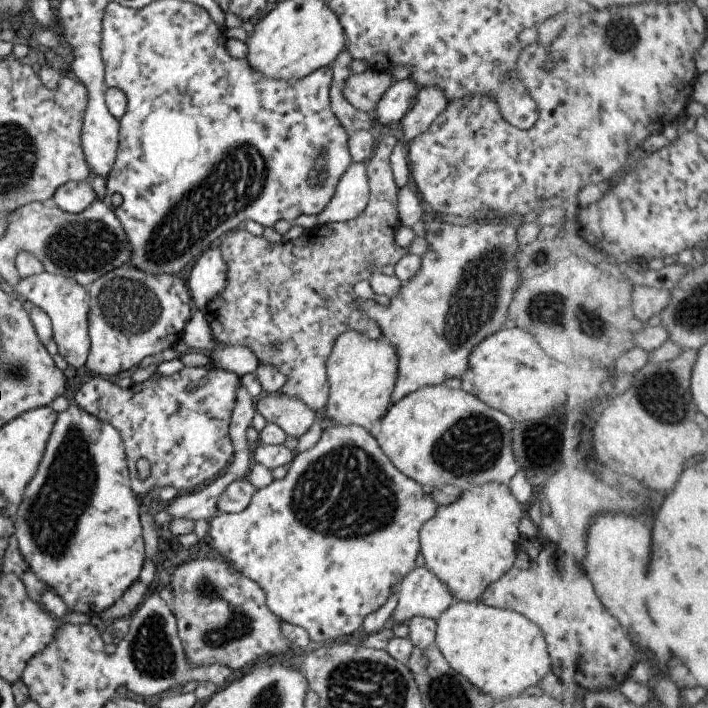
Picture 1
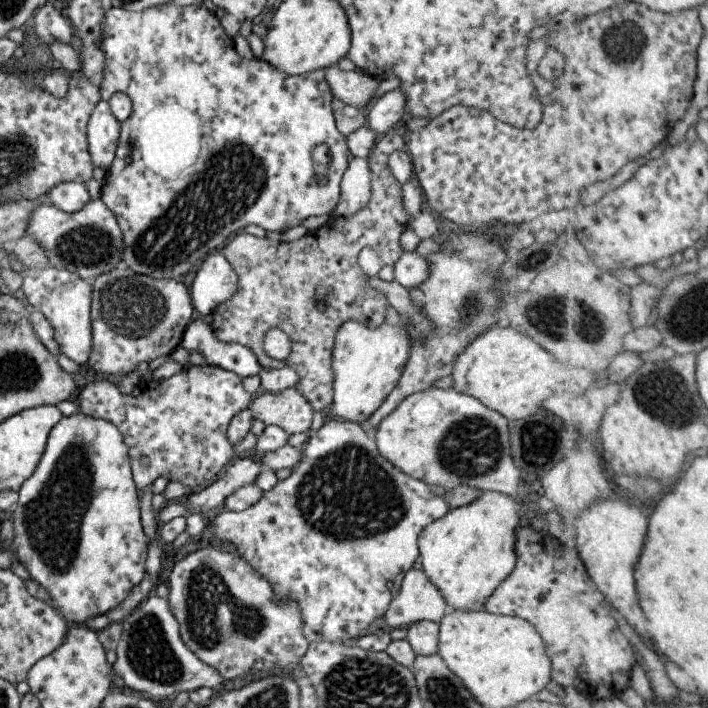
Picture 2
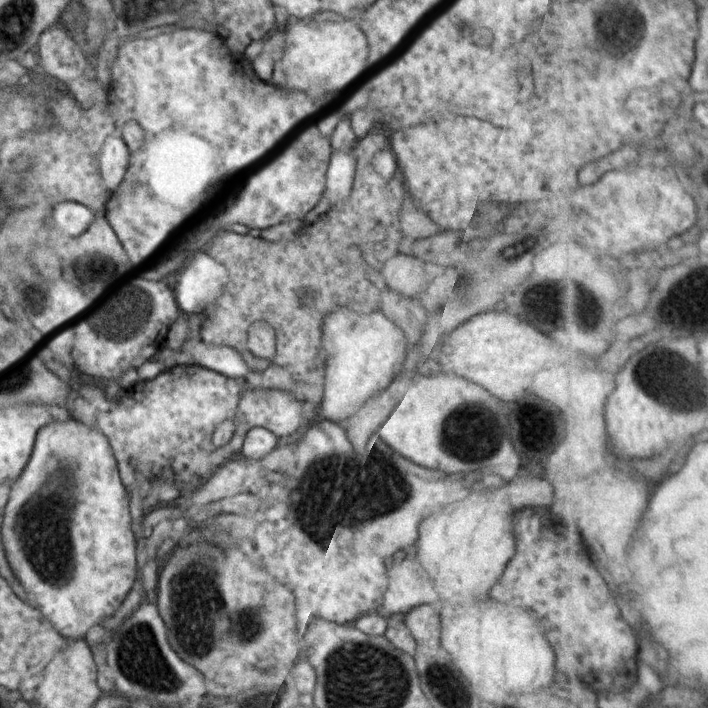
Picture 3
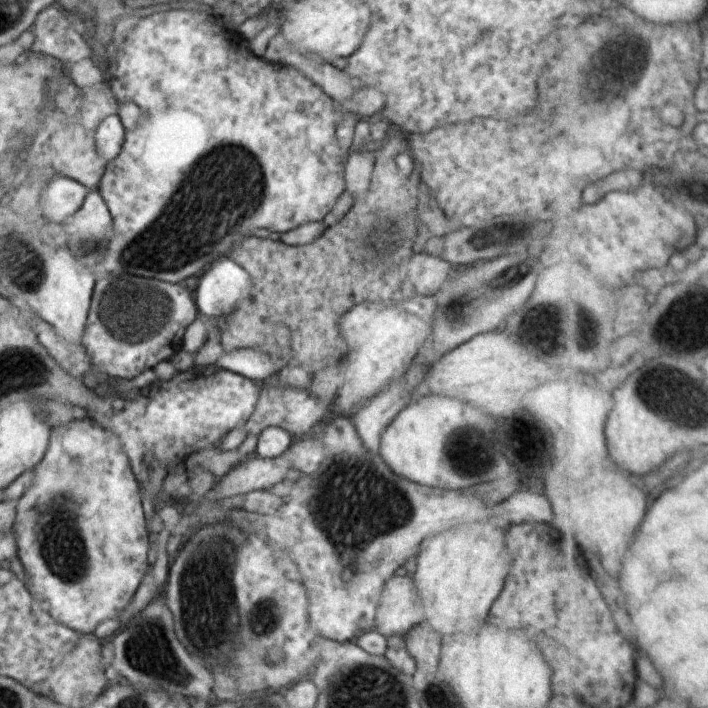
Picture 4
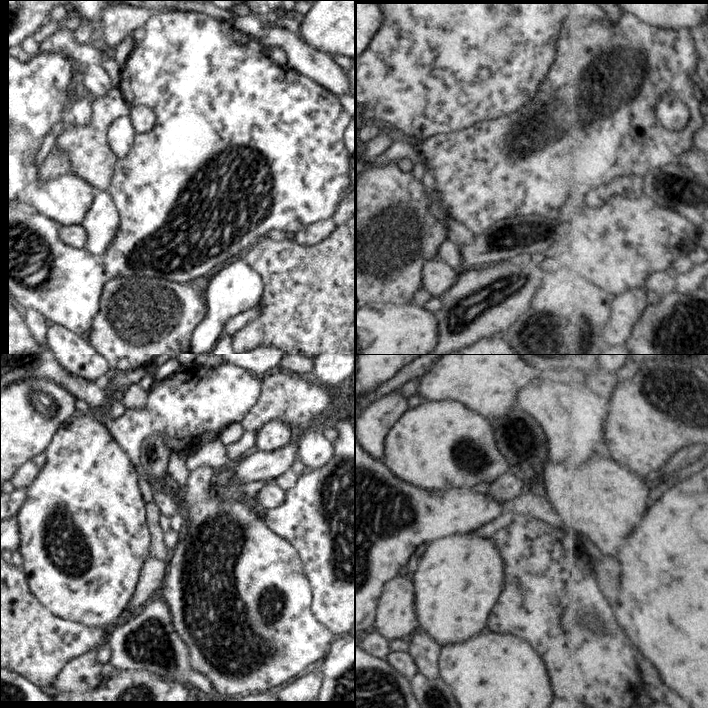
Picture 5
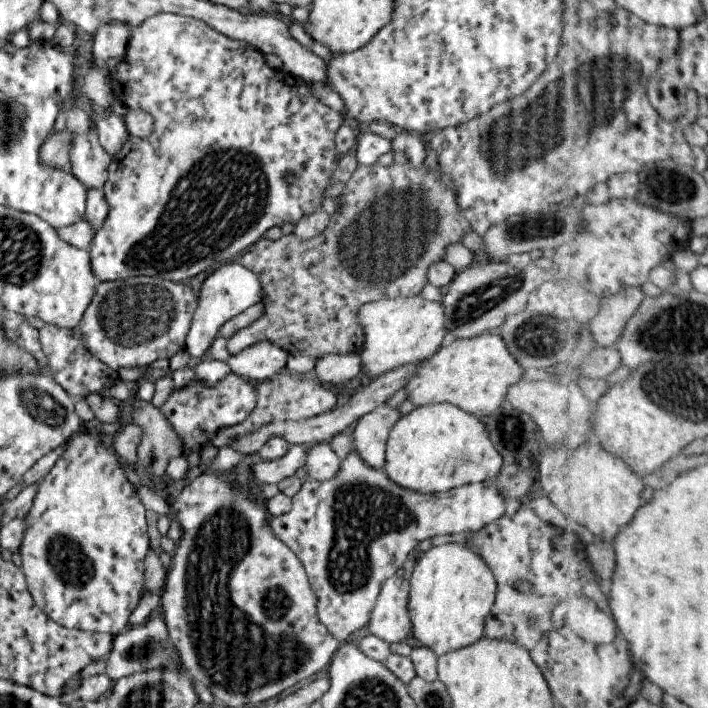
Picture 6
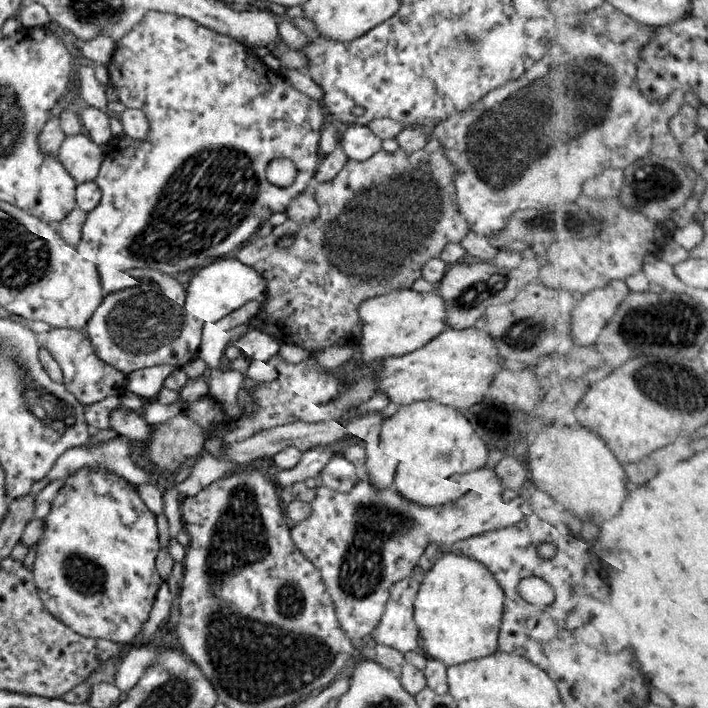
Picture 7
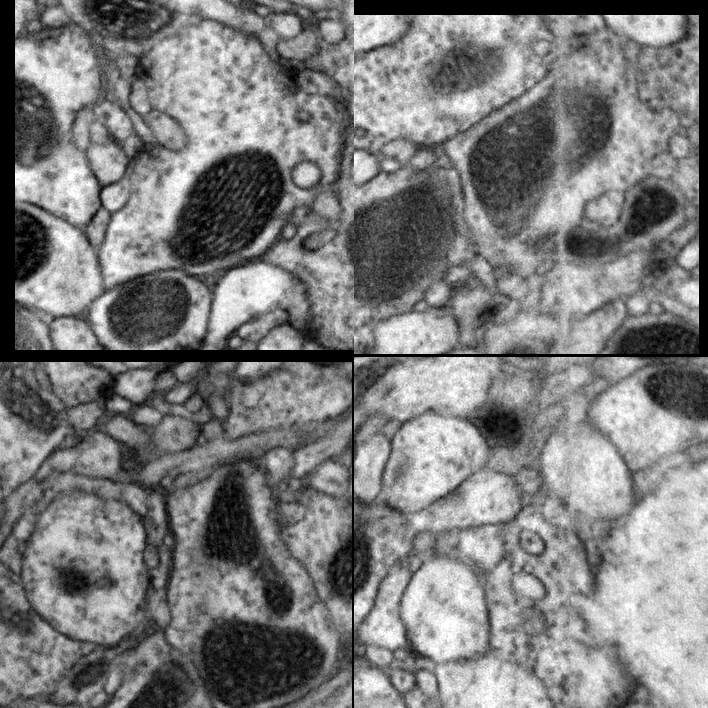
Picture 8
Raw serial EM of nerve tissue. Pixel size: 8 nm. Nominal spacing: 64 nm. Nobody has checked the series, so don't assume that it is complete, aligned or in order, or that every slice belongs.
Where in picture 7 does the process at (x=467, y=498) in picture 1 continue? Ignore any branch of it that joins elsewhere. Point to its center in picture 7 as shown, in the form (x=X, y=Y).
(x=458, y=609)

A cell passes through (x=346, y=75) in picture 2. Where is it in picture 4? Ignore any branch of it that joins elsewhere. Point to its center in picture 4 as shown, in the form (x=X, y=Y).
(x=332, y=81)

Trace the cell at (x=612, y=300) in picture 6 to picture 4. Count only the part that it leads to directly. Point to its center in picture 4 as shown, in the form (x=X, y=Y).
(x=634, y=304)

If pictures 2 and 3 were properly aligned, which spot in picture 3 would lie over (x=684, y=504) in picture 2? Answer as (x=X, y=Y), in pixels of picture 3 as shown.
(x=686, y=489)

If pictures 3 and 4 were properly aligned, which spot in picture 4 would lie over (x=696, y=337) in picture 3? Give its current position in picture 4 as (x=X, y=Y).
(x=696, y=353)

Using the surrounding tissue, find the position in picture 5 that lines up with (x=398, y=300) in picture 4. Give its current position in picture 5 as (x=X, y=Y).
(x=401, y=304)

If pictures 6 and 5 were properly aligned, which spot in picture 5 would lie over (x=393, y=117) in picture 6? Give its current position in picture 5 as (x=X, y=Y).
(x=396, y=121)

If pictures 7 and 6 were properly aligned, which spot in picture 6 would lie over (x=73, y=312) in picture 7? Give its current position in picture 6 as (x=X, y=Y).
(x=62, y=306)

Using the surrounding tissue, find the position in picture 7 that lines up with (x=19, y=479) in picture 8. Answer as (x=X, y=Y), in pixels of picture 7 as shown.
(x=33, y=477)

